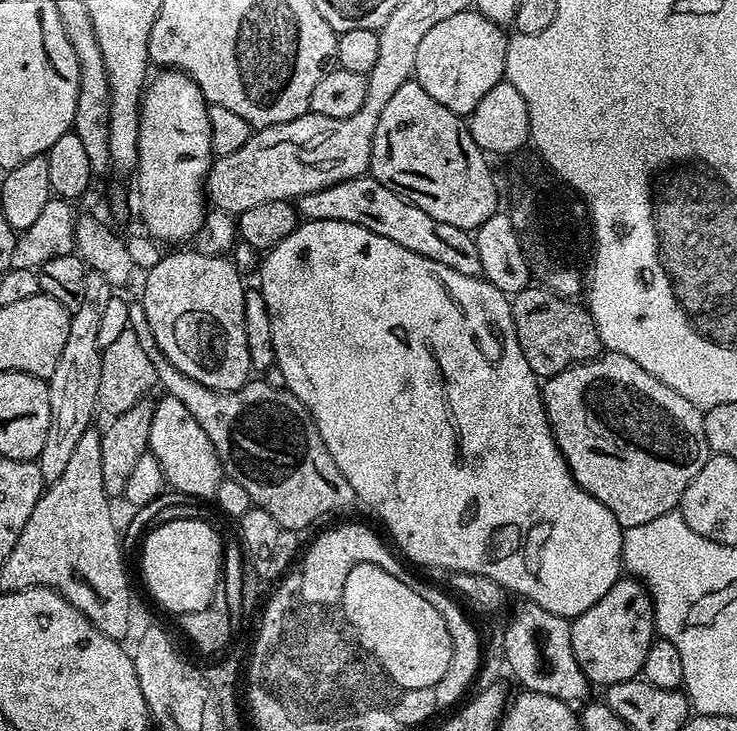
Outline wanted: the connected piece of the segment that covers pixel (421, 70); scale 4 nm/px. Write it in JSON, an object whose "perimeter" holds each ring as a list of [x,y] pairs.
{"perimeter":[[[475,10],[459,12],[438,22],[418,46],[415,80],[434,102],[442,102],[446,110],[462,118],[471,116],[478,102],[504,80],[509,41],[504,32],[501,25],[490,22],[490,18]]]}

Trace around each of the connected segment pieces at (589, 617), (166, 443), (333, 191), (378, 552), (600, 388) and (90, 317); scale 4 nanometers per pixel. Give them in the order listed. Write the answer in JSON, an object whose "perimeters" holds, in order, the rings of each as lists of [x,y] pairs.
{"perimeters":[[[[621,578],[590,606],[590,610],[575,617],[571,626],[574,658],[593,685],[607,686],[637,679],[644,671],[646,654],[656,632],[652,595],[639,580]]],[[[167,394],[161,395],[161,397],[161,400],[157,399],[154,404],[154,418],[150,422],[148,451],[154,458],[158,458],[158,466],[162,466],[162,474],[167,487],[171,491],[173,488],[176,492],[185,492],[188,496],[215,497],[222,479],[222,469],[220,459],[210,442],[210,438],[206,438],[206,430],[202,430],[202,426],[198,426],[194,414],[190,414],[190,410],[186,410],[186,406],[182,406],[182,402],[178,402],[178,398]]],[[[370,174],[314,190],[299,197],[295,205],[297,213],[304,220],[354,222],[354,226],[366,226],[366,230],[374,230],[374,234],[382,234],[382,238],[390,238],[390,242],[398,242],[398,246],[406,246],[406,250],[414,250],[414,254],[442,262],[442,266],[450,266],[450,270],[458,270],[458,274],[481,275],[478,246],[469,229],[450,226],[450,222],[438,222],[438,218],[430,218],[426,210],[418,210],[418,206],[394,194],[394,190],[382,186],[382,182]]],[[[340,524],[337,528],[326,529],[308,549],[305,547],[302,552],[302,558],[306,562],[304,596],[308,596],[308,600],[334,599],[339,595],[340,583],[345,581],[346,574],[350,574],[350,570],[354,570],[354,566],[359,564],[384,565],[392,572],[397,572],[402,582],[418,589],[422,598],[426,598],[426,602],[430,602],[430,606],[434,606],[434,610],[442,614],[442,622],[446,622],[446,626],[451,631],[452,657],[446,674],[442,674],[442,678],[436,683],[436,706],[437,709],[444,710],[451,704],[459,705],[469,695],[468,687],[475,682],[476,675],[480,672],[480,636],[476,633],[475,626],[468,621],[469,613],[443,587],[440,589],[432,584],[420,585],[419,578],[411,576],[405,565],[392,557],[393,549],[387,543],[385,544],[380,541],[378,533],[371,532],[364,524]]],[[[605,351],[594,360],[586,360],[583,364],[571,364],[566,370],[547,377],[543,381],[542,391],[548,425],[552,427],[556,445],[568,464],[570,474],[576,479],[578,486],[582,486],[582,490],[586,490],[586,494],[598,498],[598,502],[602,502],[602,506],[606,506],[606,510],[610,510],[610,514],[614,514],[614,518],[618,518],[621,528],[641,528],[646,522],[654,522],[658,518],[662,518],[662,514],[679,509],[680,499],[686,486],[690,486],[694,474],[698,474],[698,470],[702,470],[702,466],[706,466],[710,455],[704,429],[704,412],[698,406],[694,406],[694,402],[690,402],[690,398],[682,398],[682,394],[678,394],[678,390],[674,390],[670,386],[666,386],[666,382],[654,378],[654,374],[642,370],[642,366],[638,366],[638,362],[617,352],[609,351]]],[[[89,269],[86,276],[85,297],[79,308],[73,309],[69,337],[65,349],[58,358],[54,374],[48,377],[50,394],[50,429],[47,430],[45,445],[37,464],[45,483],[57,481],[66,470],[78,441],[92,426],[92,416],[96,414],[98,381],[101,378],[101,354],[98,346],[98,331],[102,324],[107,303],[114,294],[113,285],[105,282],[102,274]]]]}

